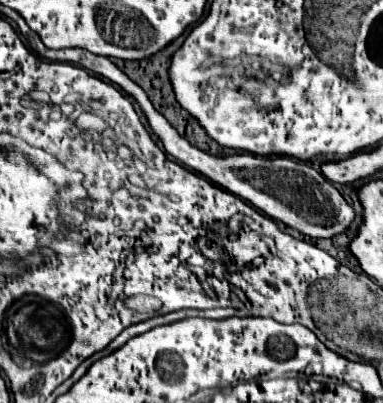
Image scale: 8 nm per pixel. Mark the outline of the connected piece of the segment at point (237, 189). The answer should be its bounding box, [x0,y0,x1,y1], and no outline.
[29,28,355,238]

